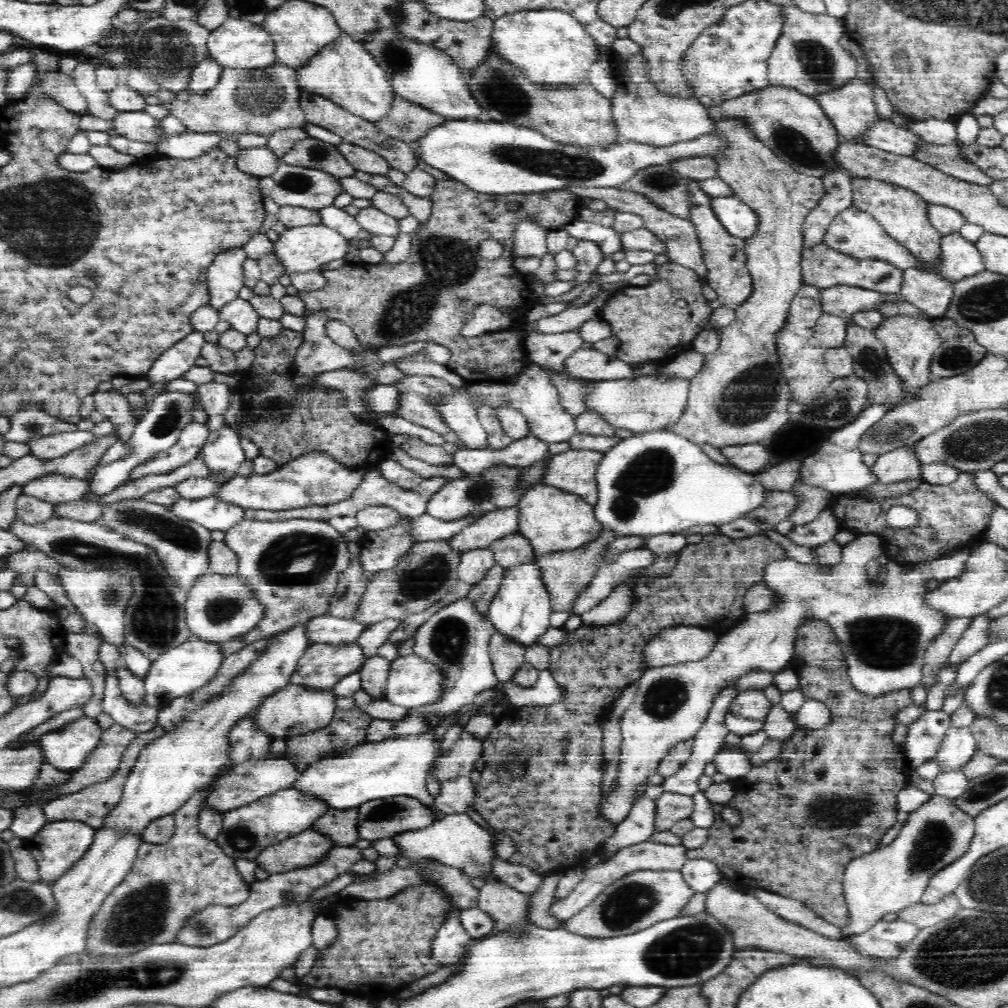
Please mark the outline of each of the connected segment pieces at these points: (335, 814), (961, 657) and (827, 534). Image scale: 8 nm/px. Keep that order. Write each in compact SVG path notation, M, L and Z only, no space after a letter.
M329 809L313 826L323 836L330 837L334 844L350 847L358 842L358 810Z
M979 614L971 617L970 626L966 628L954 645L947 661L950 665L954 665L954 669L957 669L957 666L963 663L967 657L987 645L988 627L989 620L986 615Z
M826 508L814 520L794 526L786 536L799 546L816 549L826 542L834 541L834 536L839 530L834 513L831 512L831 508Z

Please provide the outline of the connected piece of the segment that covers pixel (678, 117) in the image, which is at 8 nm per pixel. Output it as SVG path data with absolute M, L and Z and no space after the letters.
M640 53L632 55L624 64L626 68L616 72L618 90L611 99L612 117L620 138L650 146L668 146L711 132L714 119L707 113L707 107L696 98L676 98L661 94L653 82L647 80L648 67Z

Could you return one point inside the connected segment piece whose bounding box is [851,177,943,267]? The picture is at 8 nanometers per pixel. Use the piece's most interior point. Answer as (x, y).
(903, 213)

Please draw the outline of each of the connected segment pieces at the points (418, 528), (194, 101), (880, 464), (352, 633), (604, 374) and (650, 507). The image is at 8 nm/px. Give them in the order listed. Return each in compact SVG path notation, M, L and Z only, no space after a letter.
M424 513L413 517L413 520L409 522L409 534L412 534L418 543L426 540L447 540L478 518L480 516L470 514L470 516L462 518L462 520L446 522Z
M280 62L263 70L238 69L224 67L218 84L207 93L196 94L188 89L173 92L160 89L155 96L168 110L170 115L182 121L188 131L209 133L254 133L269 136L280 129L303 128L307 124L304 111L300 104L301 89L296 81L295 71Z
M904 446L881 454L870 470L877 475L878 484L894 484L921 478L922 464L917 459L916 446Z
M329 614L320 615L305 622L306 638L311 644L341 645L356 641L368 624L341 619Z
M580 348L576 350L574 354L570 354L564 361L564 368L571 377L585 380L618 380L623 378L633 379L637 376L637 372L633 370L631 365L616 358L612 355L606 355L598 352L598 350L592 348Z
M670 428L650 430L621 439L602 457L596 469L597 501L593 505L594 516L604 527L609 527L618 537L683 533L699 525L721 525L760 508L770 494L753 473L747 473L729 464L720 464L708 457L697 444L676 434Z

